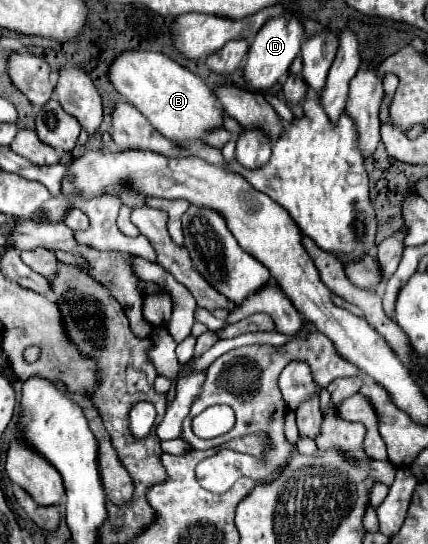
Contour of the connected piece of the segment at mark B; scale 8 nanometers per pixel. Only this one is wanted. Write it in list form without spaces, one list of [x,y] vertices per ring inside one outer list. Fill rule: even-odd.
[[[141,49],[121,51],[109,65],[107,79],[127,103],[137,107],[149,123],[171,141],[201,139],[205,131],[223,125],[223,111],[205,81],[165,53]]]

